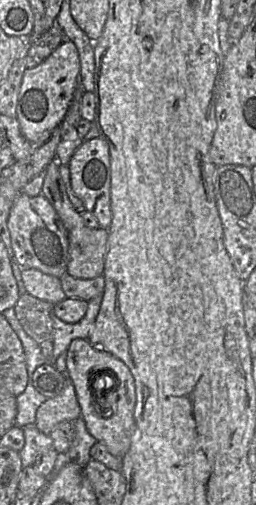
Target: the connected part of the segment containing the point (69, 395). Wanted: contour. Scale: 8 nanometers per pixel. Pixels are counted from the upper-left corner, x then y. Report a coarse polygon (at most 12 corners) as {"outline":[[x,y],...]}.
{"outline":[[67,375],[59,395],[38,408],[35,427],[50,435],[62,421],[81,417]]}

